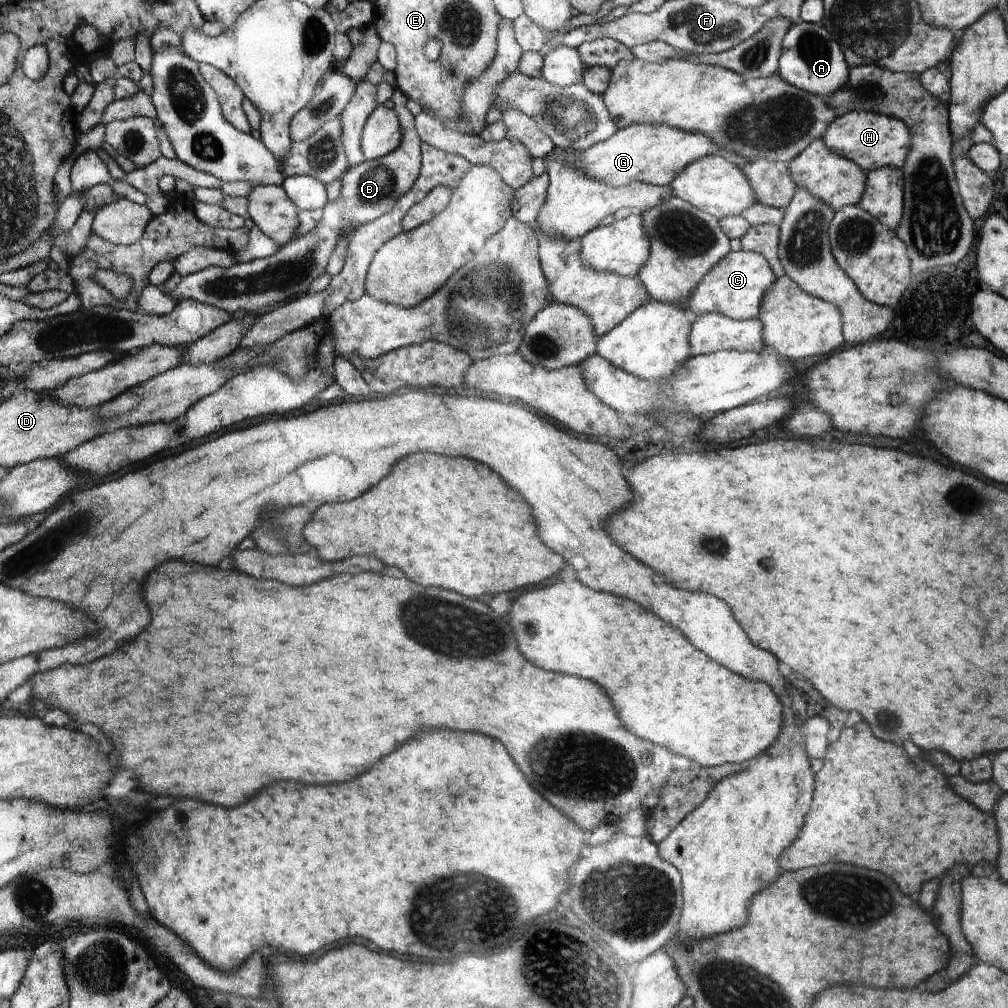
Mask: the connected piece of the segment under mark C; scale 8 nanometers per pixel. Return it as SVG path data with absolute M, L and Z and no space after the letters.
M731 251L708 272L684 306L682 303L673 305L683 310L691 322L702 313L720 313L736 320L756 319L764 296L776 281L778 278L764 255L752 251Z

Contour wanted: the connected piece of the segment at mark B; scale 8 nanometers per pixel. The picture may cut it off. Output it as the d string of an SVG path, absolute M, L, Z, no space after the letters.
M395 87L392 99L395 104L393 109L398 112L400 120L404 122L402 144L394 152L388 153L386 157L371 161L364 159L360 164L351 166L341 178L340 199L334 203L328 202L323 206L321 219L308 234L282 245L278 252L275 252L272 256L263 259L252 259L245 263L236 263L230 268L209 266L201 271L186 275L181 278L175 290L167 294L178 301L184 299L194 300L204 305L218 307L219 310L227 311L230 314L238 310L245 310L247 315L259 314L262 308L274 308L274 304L280 304L280 302L286 303L286 300L292 299L292 296L306 295L306 290L310 288L310 284L314 282L314 279L327 270L331 254L338 248L339 242L343 241L344 237L350 236L358 225L364 225L367 222L374 221L375 218L382 217L383 214L390 213L395 208L399 198L410 192L412 185L415 184L422 172L423 142L413 126L412 118L414 116L407 109L408 98L400 88Z

